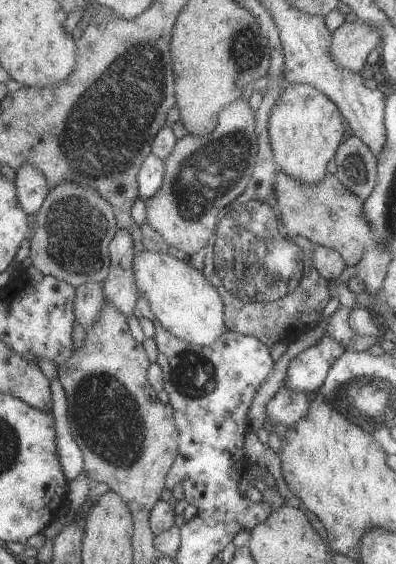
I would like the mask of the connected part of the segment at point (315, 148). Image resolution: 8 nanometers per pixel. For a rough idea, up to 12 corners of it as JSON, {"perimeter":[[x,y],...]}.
{"perimeter":[[286,84],[268,115],[275,165],[320,183],[342,142],[338,107]]}

